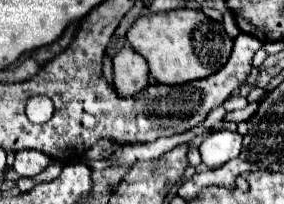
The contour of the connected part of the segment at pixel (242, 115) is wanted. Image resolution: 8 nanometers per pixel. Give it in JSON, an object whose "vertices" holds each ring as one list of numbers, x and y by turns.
{"vertices":[[248,104,244,110,234,110,234,112,228,112,226,114,226,120,230,120,230,122,246,122,254,112,256,112,256,108,258,108,258,104]]}

